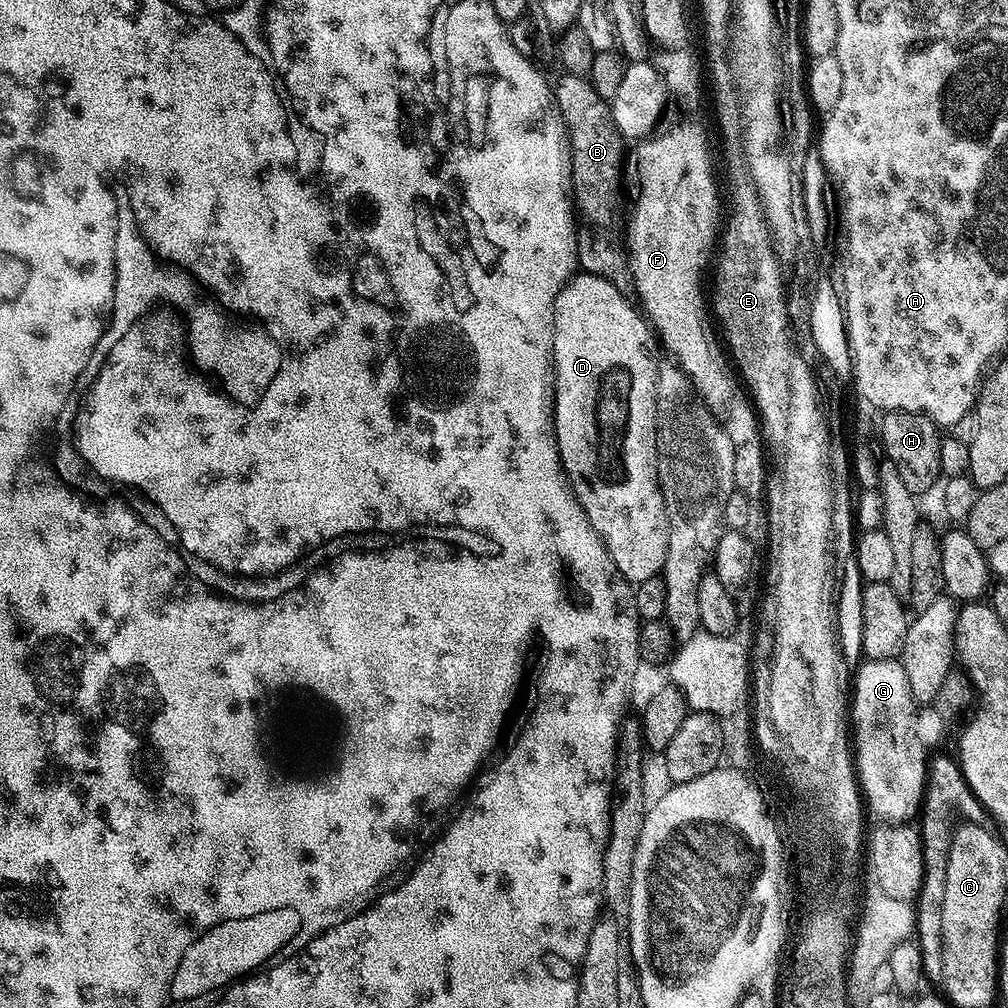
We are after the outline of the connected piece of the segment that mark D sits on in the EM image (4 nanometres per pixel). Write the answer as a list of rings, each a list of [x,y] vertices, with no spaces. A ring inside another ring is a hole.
[[[581,271],[579,274],[573,275],[572,279],[568,281],[567,284],[564,285],[564,289],[558,294],[558,298],[554,302],[554,310],[552,311],[552,367],[554,369],[554,423],[556,426],[556,445],[558,446],[558,450],[560,451],[560,461],[562,462],[562,466],[564,467],[564,475],[568,478],[568,484],[572,487],[573,494],[576,495],[576,500],[582,506],[582,510],[586,514],[586,518],[590,518],[590,526],[594,526],[594,530],[599,534],[602,538],[602,542],[606,546],[606,550],[610,554],[610,558],[614,562],[614,566],[624,575],[624,579],[628,581],[629,584],[635,586],[642,582],[645,582],[646,579],[650,579],[654,576],[660,576],[664,570],[664,563],[666,562],[666,550],[668,549],[668,523],[666,522],[666,506],[664,505],[664,499],[662,498],[662,490],[660,489],[660,483],[658,482],[658,470],[656,469],[656,422],[658,419],[658,368],[657,365],[652,365],[652,360],[648,357],[648,352],[644,347],[648,344],[648,332],[650,336],[650,325],[645,319],[643,315],[638,311],[637,305],[635,303],[632,304],[628,301],[629,297],[625,295],[625,293],[619,292],[617,288],[614,287],[610,282],[606,282],[606,278],[602,278],[601,276],[593,276],[592,273]],[[626,364],[632,364],[632,462],[626,462],[626,464],[632,464],[632,466],[628,466],[628,478],[626,480],[622,480],[624,484],[622,486],[618,486],[618,492],[614,492],[614,498],[612,498],[612,492],[610,492],[610,498],[608,498],[608,494],[606,494],[606,488],[604,488],[604,476],[602,478],[598,478],[598,474],[594,472],[594,438],[596,438],[596,432],[598,432],[598,422],[602,420],[602,414],[606,416],[608,412],[610,412],[610,406],[612,406],[612,438],[616,440],[616,436],[620,436],[620,430],[622,428],[626,428],[628,424],[630,424],[630,414],[624,414],[624,394],[626,394],[626,370],[628,370],[628,366]]]

